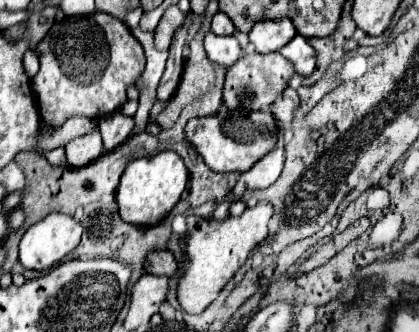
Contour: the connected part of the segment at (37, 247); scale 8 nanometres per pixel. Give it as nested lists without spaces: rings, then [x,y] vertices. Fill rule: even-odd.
[[[48,214],[26,230],[20,240],[20,264],[26,270],[48,270],[70,254],[82,236],[82,226],[66,214]]]

